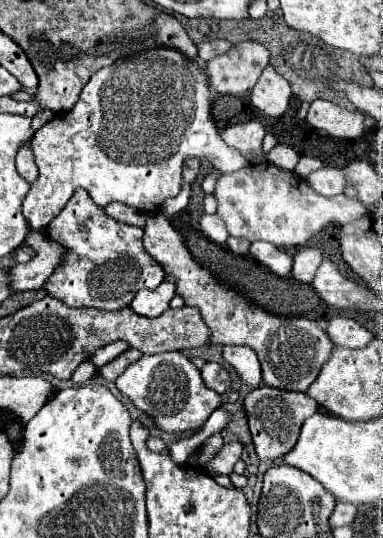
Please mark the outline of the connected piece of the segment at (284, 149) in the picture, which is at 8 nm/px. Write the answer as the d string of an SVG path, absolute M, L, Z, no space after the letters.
M276 144L266 156L266 160L274 162L274 166L280 166L280 168L286 168L286 170L294 170L298 158L300 158L300 154L288 144Z

